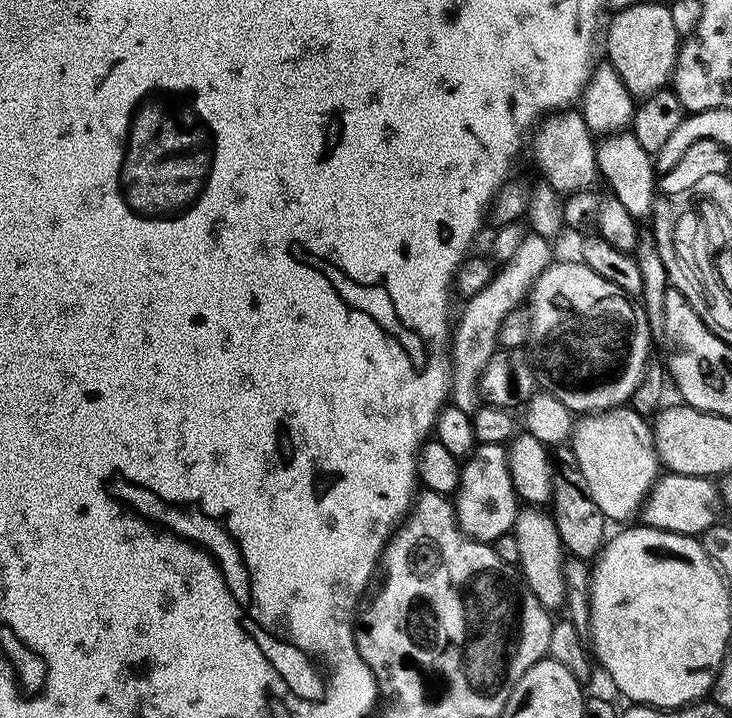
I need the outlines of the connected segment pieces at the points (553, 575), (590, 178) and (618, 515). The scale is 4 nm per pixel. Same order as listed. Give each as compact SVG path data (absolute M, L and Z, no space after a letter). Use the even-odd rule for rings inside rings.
M536 506L521 507L517 511L516 524L512 527L511 535L516 536L516 556L520 559L518 572L524 587L532 592L535 600L542 602L545 610L563 609L566 582L562 578L562 566L566 553L551 515Z
M557 110L545 115L537 123L530 136L530 152L540 167L542 180L549 184L561 197L574 192L587 192L598 180L594 134L586 126L579 110Z
M632 406L596 410L581 416L584 417L575 421L570 437L572 452L580 467L579 479L605 520L631 521L628 519L641 511L662 468L649 421L647 424Z

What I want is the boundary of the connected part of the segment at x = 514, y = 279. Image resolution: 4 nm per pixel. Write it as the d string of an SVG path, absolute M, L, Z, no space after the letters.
M528 234L522 246L515 251L514 258L506 261L504 265L493 275L492 281L477 294L467 301L468 304L464 308L464 313L460 316L460 321L455 321L454 331L450 336L450 359L452 362L452 386L450 389L450 404L469 414L474 413L482 404L480 395L480 379L483 376L483 371L491 362L494 352L497 351L499 338L499 328L502 326L503 319L515 308L521 307L525 303L526 297L532 291L532 285L536 283L536 279L545 272L549 264L553 263L552 256L553 245L544 238Z

